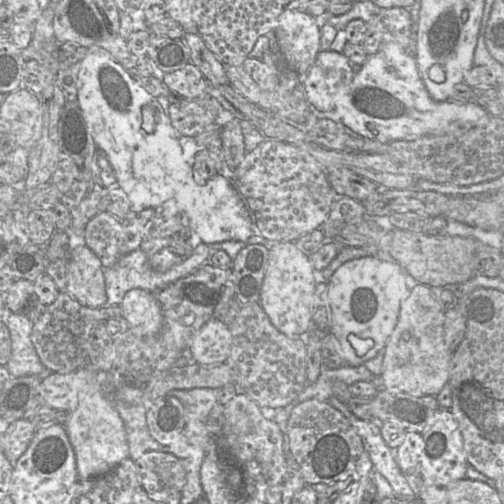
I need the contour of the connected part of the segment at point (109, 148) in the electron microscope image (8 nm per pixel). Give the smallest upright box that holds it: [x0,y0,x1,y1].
[77,48,258,245]

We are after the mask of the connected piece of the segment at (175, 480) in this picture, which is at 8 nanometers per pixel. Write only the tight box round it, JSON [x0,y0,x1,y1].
[134,451,186,502]

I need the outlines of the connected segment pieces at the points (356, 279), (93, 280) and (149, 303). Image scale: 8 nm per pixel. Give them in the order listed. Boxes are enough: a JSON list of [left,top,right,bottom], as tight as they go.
[[327,255,409,365],[65,235,107,308],[120,288,163,337]]

